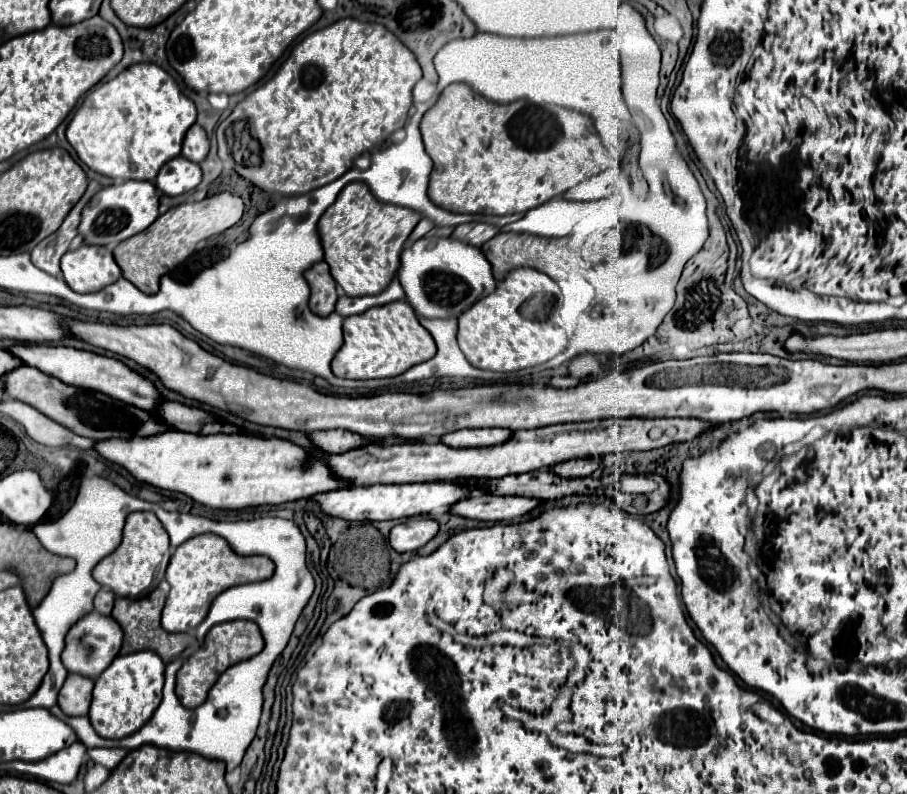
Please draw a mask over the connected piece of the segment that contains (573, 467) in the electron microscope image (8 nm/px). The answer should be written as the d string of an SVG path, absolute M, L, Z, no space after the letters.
M577 458L577 460L565 460L561 464L555 464L551 470L555 476L561 478L587 478L595 474L603 464L595 458Z

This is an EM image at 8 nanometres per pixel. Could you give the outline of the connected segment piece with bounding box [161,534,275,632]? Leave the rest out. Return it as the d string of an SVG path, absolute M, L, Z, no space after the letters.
M217 534L193 536L185 540L181 546L177 546L167 566L167 582L171 584L171 590L163 608L161 626L167 632L193 632L205 618L217 594L237 584L267 580L269 576L273 576L273 570L275 566L271 562L271 572L269 572L267 556L239 556L237 552L231 550L227 540Z

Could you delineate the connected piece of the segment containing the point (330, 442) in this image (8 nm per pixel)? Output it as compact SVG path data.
M321 430L321 432L309 432L309 438L313 440L313 444L325 452L331 454L339 454L345 450L353 450L357 446L369 444L373 440L363 438L359 434L353 434L349 430Z

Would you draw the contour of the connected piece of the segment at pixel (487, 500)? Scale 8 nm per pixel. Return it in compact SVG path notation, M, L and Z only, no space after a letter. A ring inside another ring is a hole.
M471 494L467 498L461 498L455 502L449 512L463 516L463 518L473 518L473 520L483 520L483 522L499 522L499 520L513 520L529 510L533 510L539 504L535 498L519 498L519 496L495 496L495 494Z

